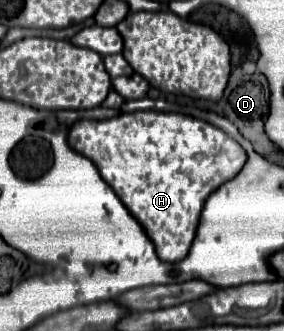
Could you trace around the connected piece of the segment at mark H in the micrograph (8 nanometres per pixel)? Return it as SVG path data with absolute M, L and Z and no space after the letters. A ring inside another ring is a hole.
M162 111L122 113L106 121L88 121L88 119L76 121L70 127L68 143L74 151L94 161L102 179L114 189L114 193L128 207L128 211L132 209L130 213L142 223L144 231L148 233L148 237L156 247L158 257L162 261L172 263L188 255L208 195L214 193L228 179L234 179L248 159L246 151L222 129L190 115L162 113Z

